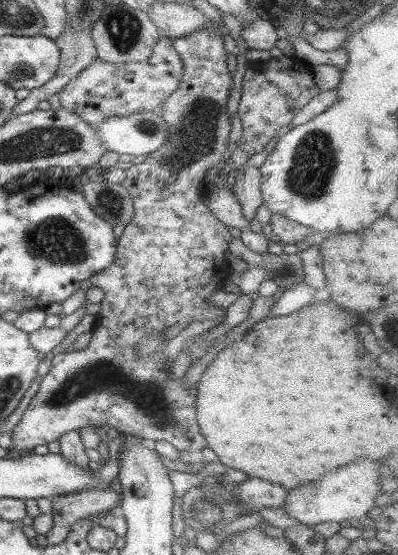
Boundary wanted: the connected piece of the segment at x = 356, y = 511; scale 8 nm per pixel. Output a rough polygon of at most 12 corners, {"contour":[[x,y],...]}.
{"contour":[[363,459],[289,490],[306,526],[363,521],[382,493],[381,463]]}

